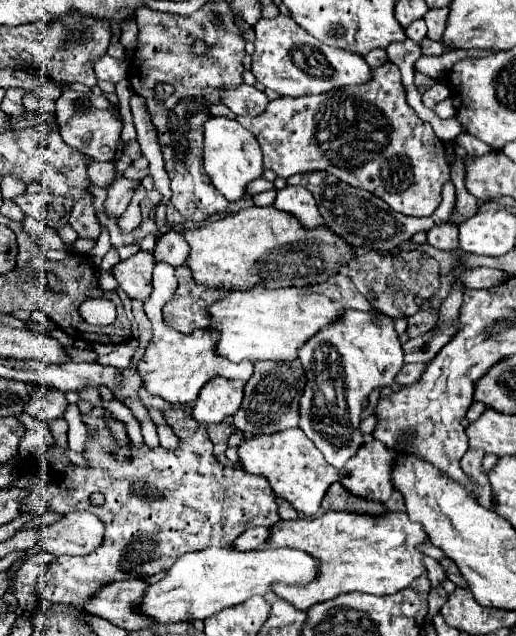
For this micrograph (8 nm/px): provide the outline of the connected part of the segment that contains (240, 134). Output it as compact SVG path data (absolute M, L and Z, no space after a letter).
M210 117L204 125L204 171L210 177L212 185L228 201L234 203L246 195L250 181L262 177L262 147L258 147L254 135L238 121L226 117Z

